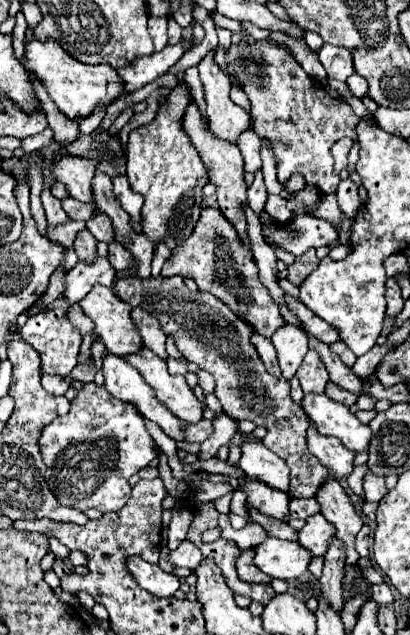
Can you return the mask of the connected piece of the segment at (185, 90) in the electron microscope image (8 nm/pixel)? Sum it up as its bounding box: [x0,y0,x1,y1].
[126,82,208,248]

